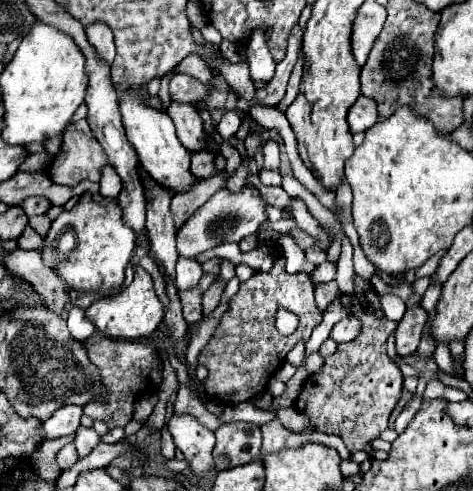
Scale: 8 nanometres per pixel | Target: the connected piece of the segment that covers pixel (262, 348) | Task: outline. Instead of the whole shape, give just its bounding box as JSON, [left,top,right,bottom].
[198,253,322,405]

